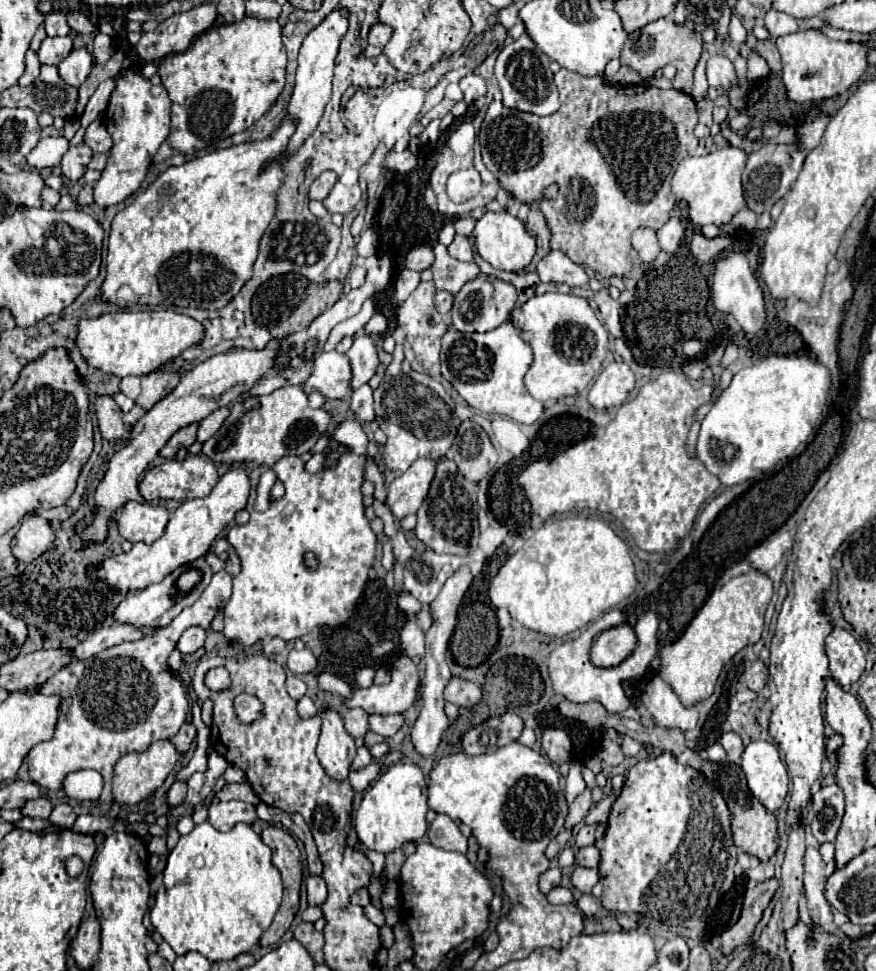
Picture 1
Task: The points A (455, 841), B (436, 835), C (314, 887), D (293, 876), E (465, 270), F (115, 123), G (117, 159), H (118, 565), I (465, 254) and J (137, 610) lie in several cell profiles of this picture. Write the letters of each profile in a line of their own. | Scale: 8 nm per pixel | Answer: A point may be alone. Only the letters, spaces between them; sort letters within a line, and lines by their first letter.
A B
C
D
E
F G
H
I
J

